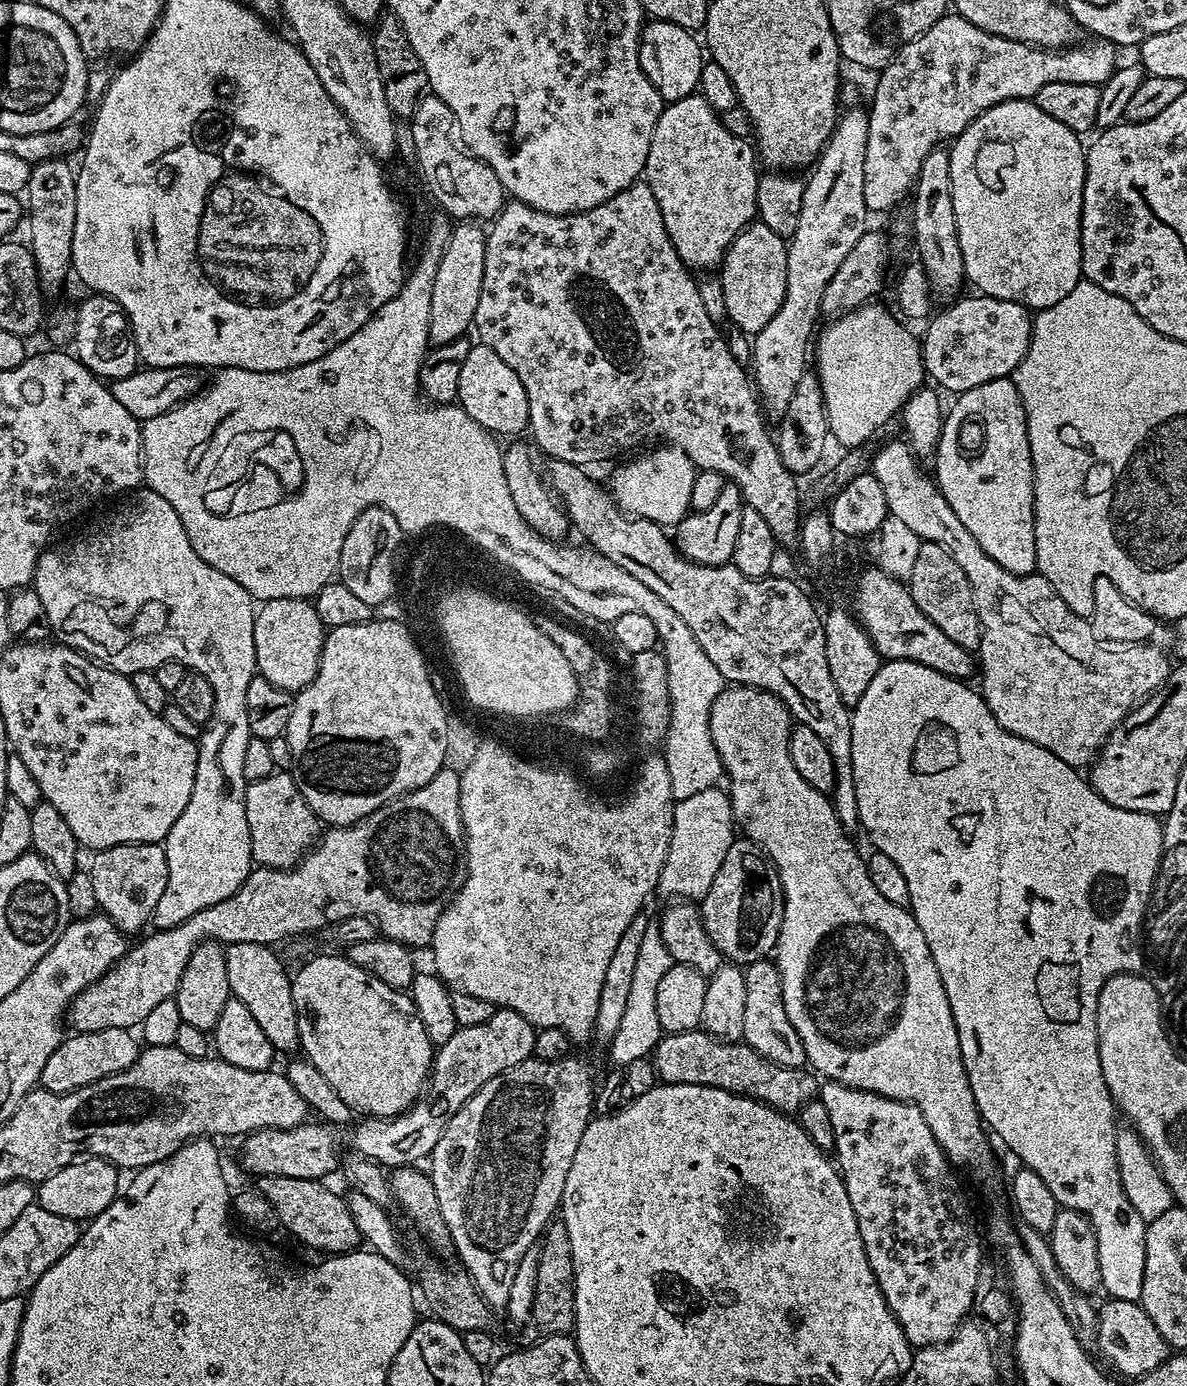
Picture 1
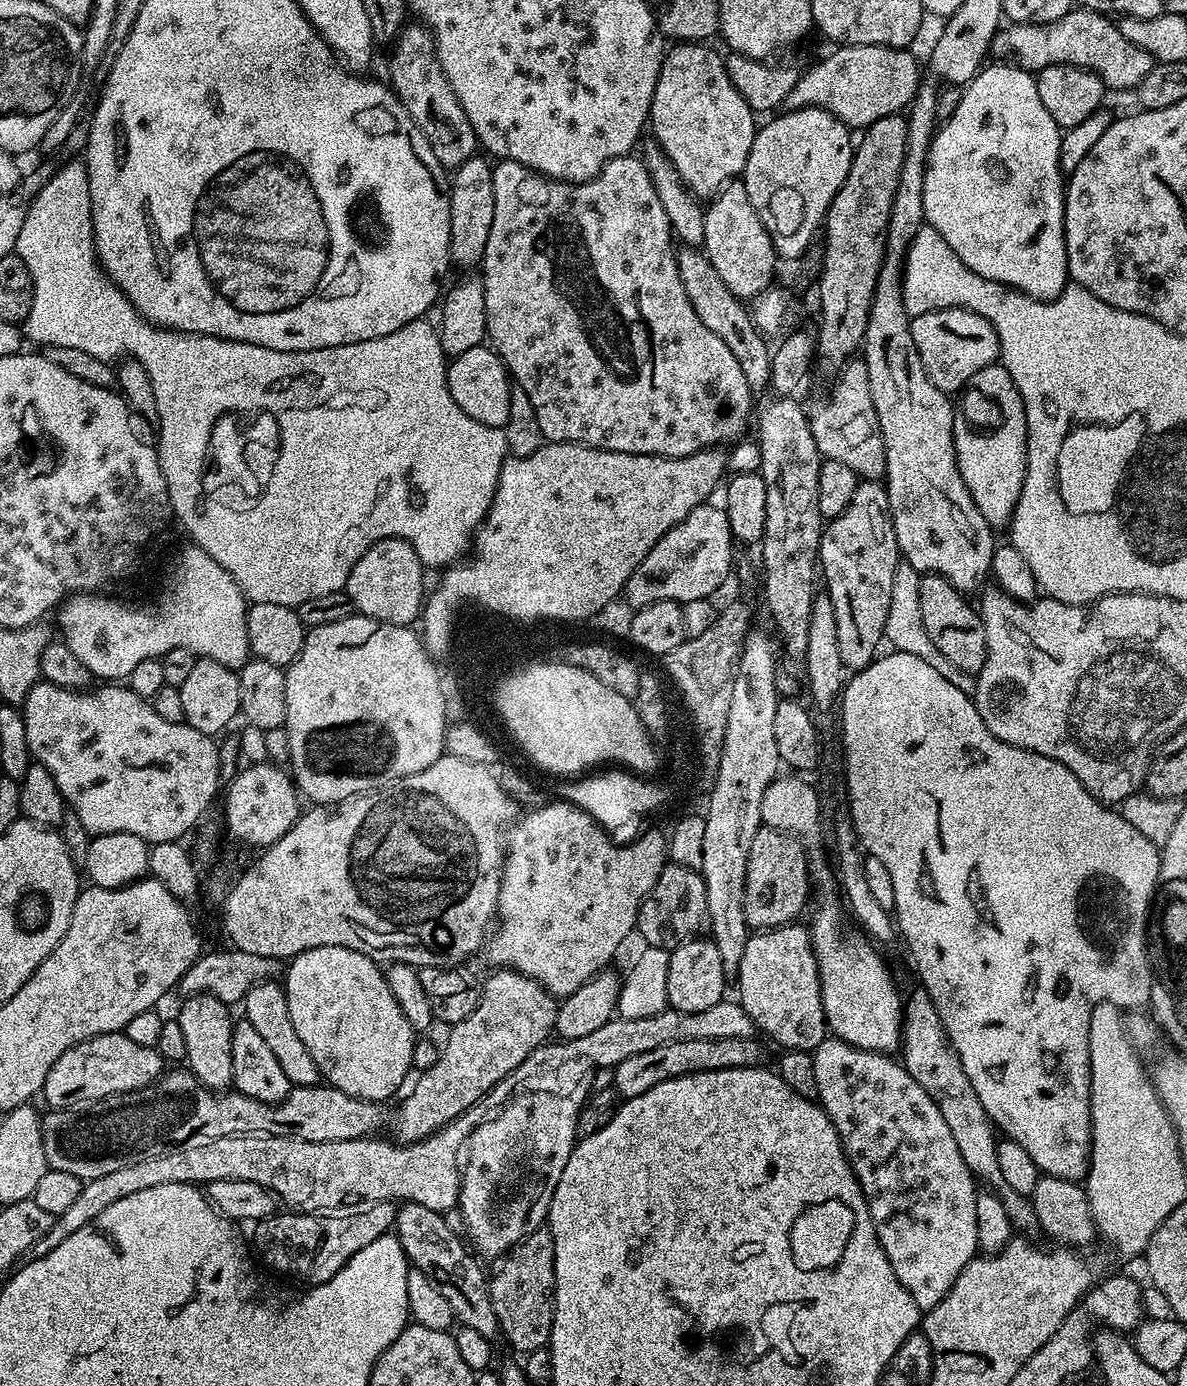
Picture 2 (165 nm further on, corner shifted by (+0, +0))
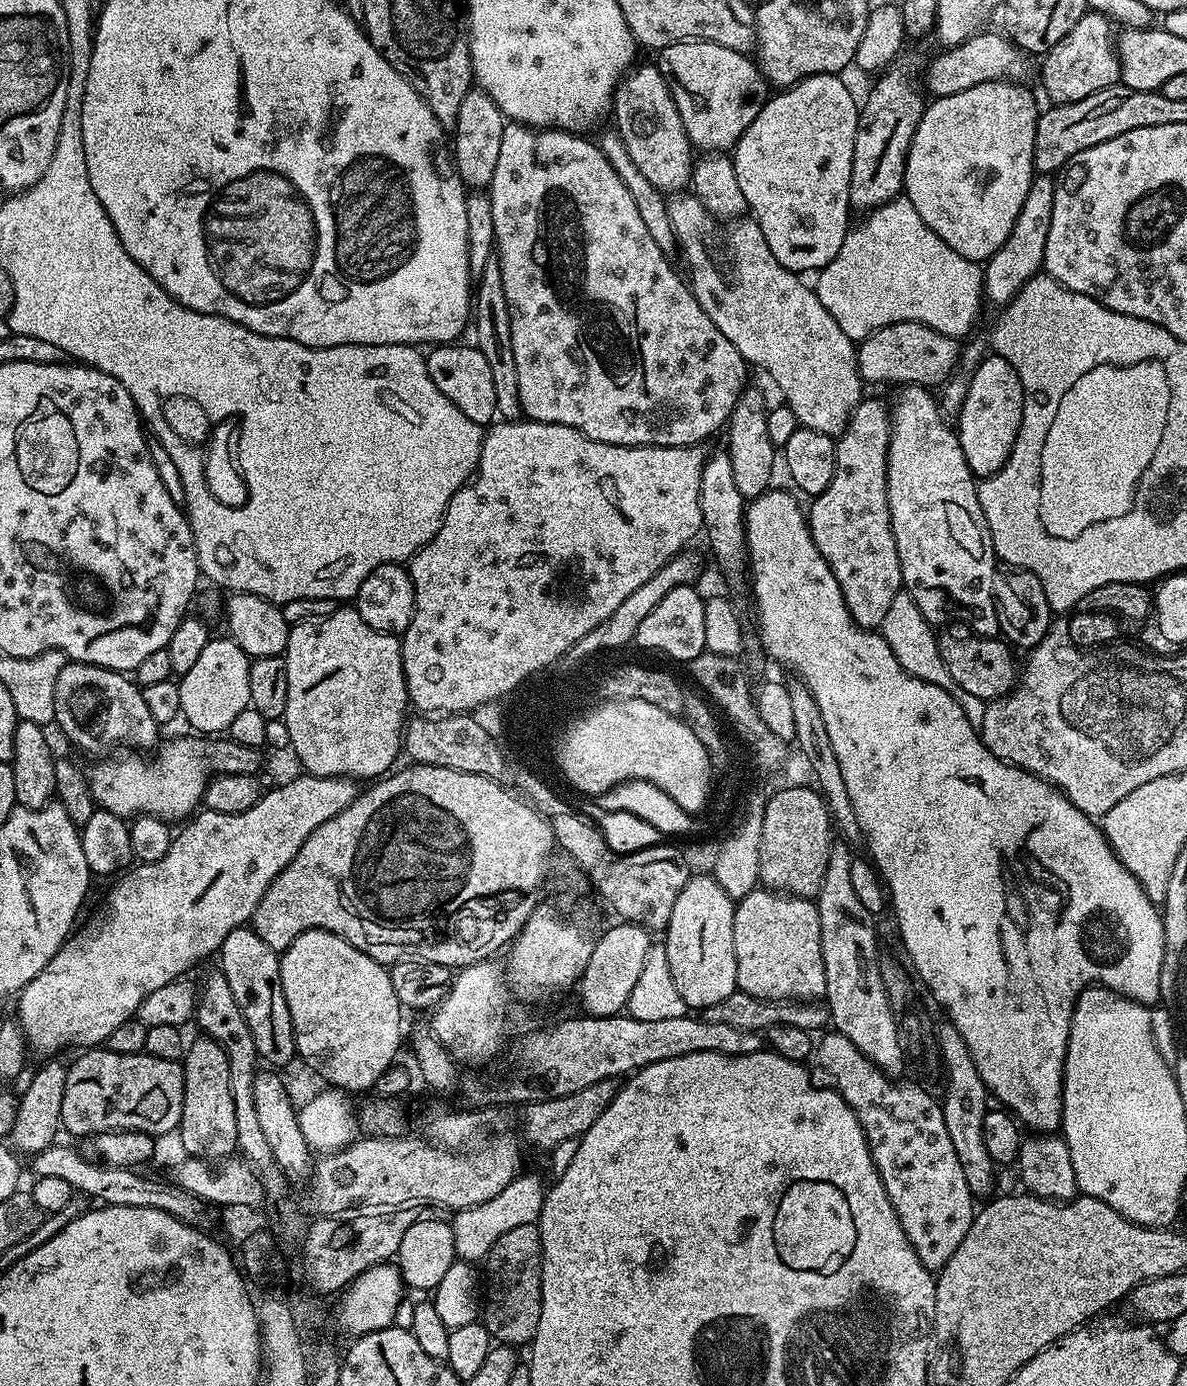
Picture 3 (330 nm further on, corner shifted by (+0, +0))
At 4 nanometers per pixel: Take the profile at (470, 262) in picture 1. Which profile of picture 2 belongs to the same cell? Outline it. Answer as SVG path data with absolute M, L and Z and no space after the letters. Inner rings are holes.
M483 155L472 156L451 173L452 188L447 189L450 202L450 250L451 263L460 268L472 268L481 263L486 250L486 238L490 238L490 225L494 223L493 165Z

